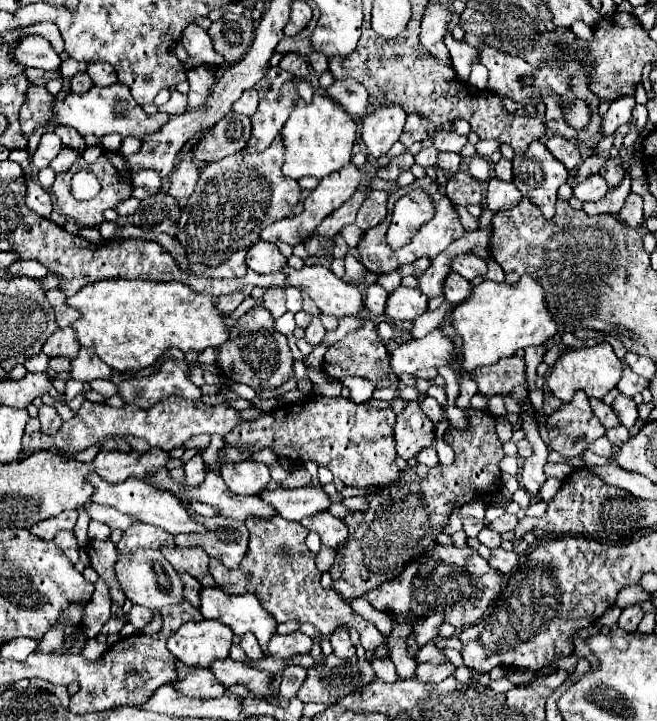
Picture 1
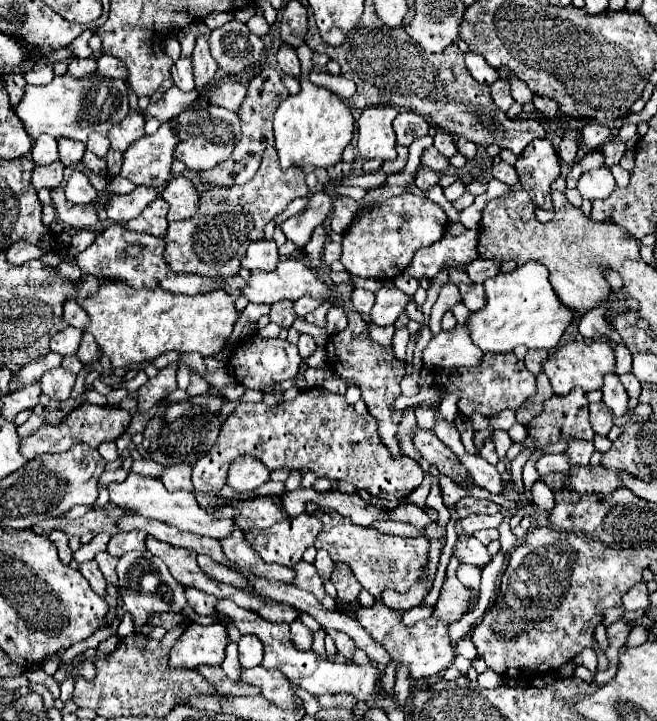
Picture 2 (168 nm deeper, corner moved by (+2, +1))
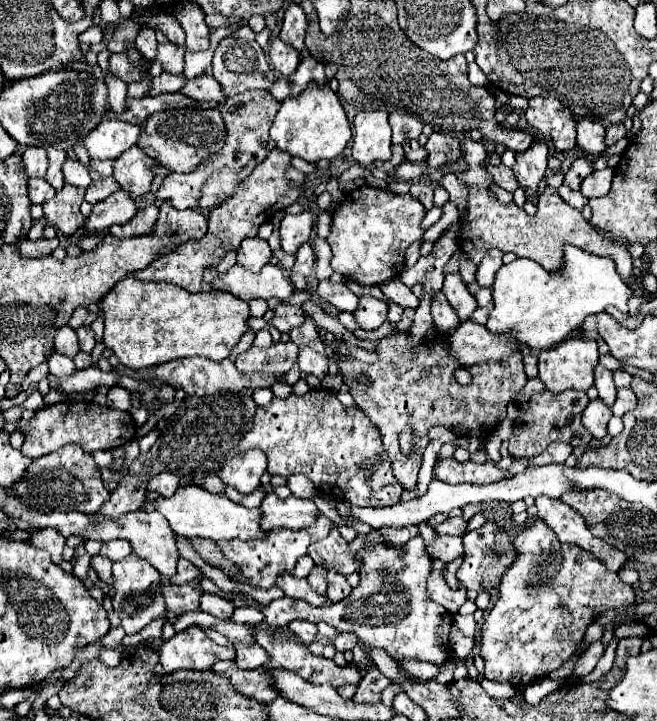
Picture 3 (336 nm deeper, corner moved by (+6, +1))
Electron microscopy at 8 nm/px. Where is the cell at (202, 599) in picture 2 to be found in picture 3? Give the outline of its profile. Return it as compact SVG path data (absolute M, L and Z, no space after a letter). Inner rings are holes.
M203 593L201 597L201 609L205 613L211 613L219 619L229 619L235 611L235 605L231 601L227 601L225 597L221 595L211 595L211 593Z

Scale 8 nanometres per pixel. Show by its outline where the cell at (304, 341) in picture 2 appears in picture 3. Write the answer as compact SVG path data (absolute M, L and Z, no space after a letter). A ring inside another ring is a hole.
M299 347L299 367L305 375L315 375L317 379L323 379L329 371L329 359L311 347Z

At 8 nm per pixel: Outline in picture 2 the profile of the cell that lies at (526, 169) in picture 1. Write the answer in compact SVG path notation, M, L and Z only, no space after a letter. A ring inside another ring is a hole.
M533 139L515 163L519 183L529 193L535 207L553 209L551 183L561 175L559 157L547 139Z

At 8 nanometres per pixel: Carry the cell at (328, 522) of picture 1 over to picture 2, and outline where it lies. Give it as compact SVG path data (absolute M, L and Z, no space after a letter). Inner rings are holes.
M315 511L315 517L323 523L321 533L315 539L317 549L325 549L333 561L347 563L357 581L377 599L383 591L393 589L407 593L429 571L429 539L427 537L397 537L383 535L371 527L359 527L345 517L331 517L329 513Z

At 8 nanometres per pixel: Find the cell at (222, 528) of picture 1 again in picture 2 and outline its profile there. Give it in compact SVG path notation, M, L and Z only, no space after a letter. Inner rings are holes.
M235 527L235 531L229 537L221 539L221 547L223 547L225 559L229 563L233 563L241 571L253 573L255 577L265 577L265 579L283 581L283 583L289 583L293 577L293 569L265 563L259 557L259 553L255 553L255 549L251 549L251 543L245 539L245 533L239 527Z

